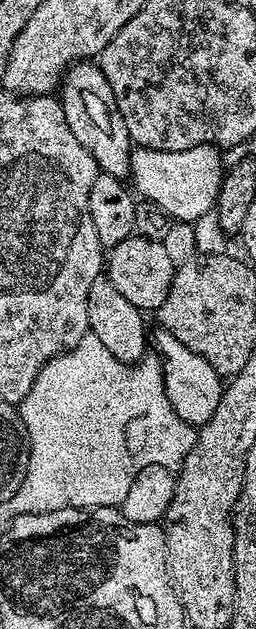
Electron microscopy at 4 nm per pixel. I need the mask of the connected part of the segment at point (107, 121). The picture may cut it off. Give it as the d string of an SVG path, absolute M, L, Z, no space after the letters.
M92 59L73 63L58 86L58 100L66 115L66 123L70 123L70 131L74 131L74 139L90 151L97 170L118 179L127 178L132 172L134 146L116 106L114 91L110 91L110 83L106 83L106 75L99 64Z

